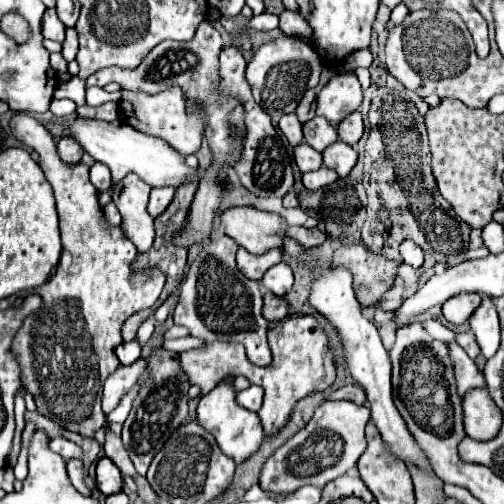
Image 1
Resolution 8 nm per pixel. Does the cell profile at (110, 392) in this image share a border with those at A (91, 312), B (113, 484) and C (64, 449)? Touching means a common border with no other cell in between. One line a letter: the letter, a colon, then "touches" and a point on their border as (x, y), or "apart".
A: touches (103, 389)
B: apart
C: apart

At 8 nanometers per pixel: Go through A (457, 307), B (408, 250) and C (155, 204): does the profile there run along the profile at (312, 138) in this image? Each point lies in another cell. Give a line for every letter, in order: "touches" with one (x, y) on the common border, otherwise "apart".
A: apart
B: apart
C: apart

